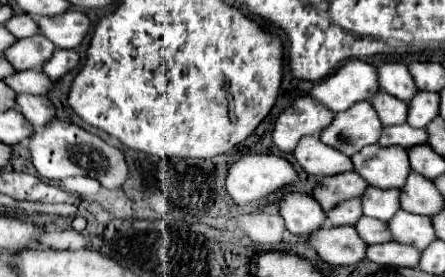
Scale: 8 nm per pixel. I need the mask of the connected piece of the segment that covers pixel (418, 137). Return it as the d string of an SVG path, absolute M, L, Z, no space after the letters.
M400 124L400 126L388 126L382 130L382 138L378 142L380 146L404 146L404 148L412 148L418 144L428 144L428 132L426 130L416 130L410 128L408 124Z

